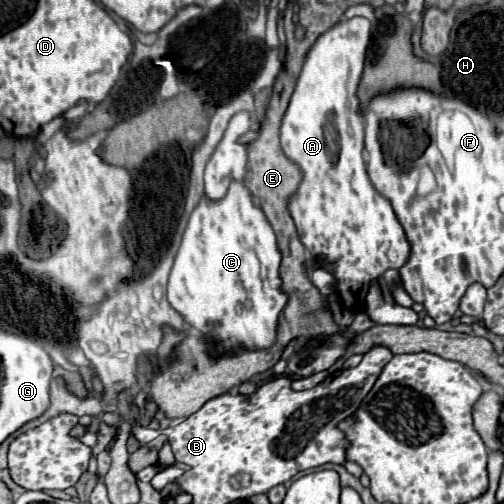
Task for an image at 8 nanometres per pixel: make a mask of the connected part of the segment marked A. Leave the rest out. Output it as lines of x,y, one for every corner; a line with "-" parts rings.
353,17
353,19
345,19
345,21
339,21
337,25
333,25
329,31
325,31
325,35
319,35
317,41
313,43
313,47
309,49
307,53
307,59
305,59
305,65
301,69
301,75
297,79
297,85
295,85
295,91
293,91
293,97
291,97
291,103
287,107
287,113
283,117
283,123
281,123
281,147
285,151
285,155
295,163
299,165
299,169
303,171
303,179
301,179
301,185
297,189
297,193
291,197
291,203
289,203
289,211
291,211
291,217
297,225
297,231
299,231
299,237
301,237
301,243
313,253
313,255
325,255
325,267
335,275
337,279
337,291
339,295
343,297
343,301
349,305
349,307
359,307
363,305
363,281
371,281
379,275
383,275
387,269
399,269
401,265
405,265
405,261
409,259
409,241
405,241
405,233
401,229
401,223
397,221
397,217
393,217
393,209
389,205
389,201
377,193
369,181
369,175
367,175
367,169
365,169
365,161
363,161
363,115
361,115
361,109
359,109
359,101
357,101
357,85
359,85
359,79
361,79
361,73
363,73
363,63
365,63
365,53
367,53
367,45
369,45
369,39
371,39
371,23
365,19
365,17

